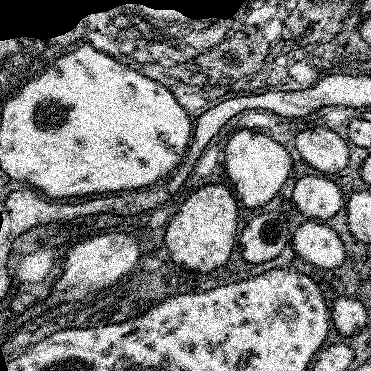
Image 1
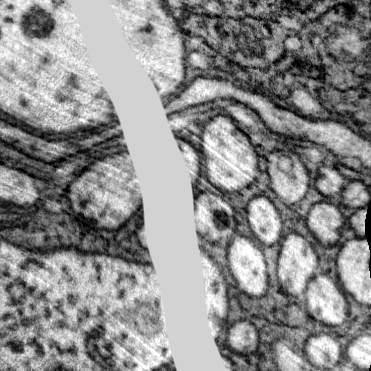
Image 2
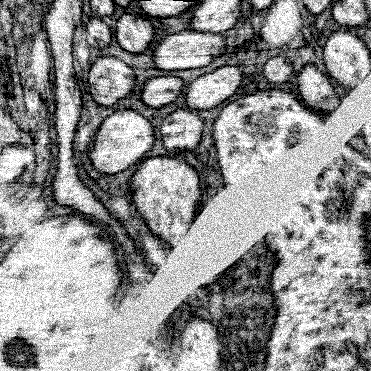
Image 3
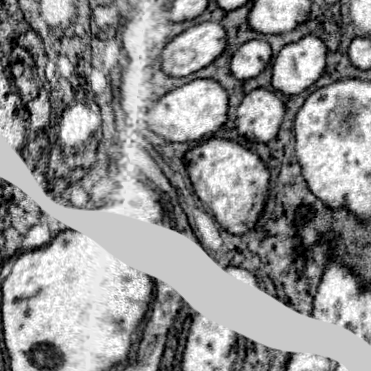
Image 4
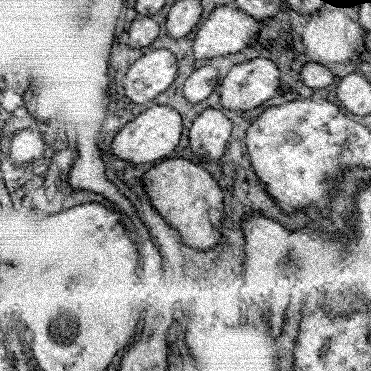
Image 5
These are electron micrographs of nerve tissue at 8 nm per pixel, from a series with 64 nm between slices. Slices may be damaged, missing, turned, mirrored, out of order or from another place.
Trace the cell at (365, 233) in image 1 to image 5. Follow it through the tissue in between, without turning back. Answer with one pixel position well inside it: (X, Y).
(228, 30)

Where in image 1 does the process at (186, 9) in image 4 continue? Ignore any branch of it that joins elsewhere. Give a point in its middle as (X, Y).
(365, 135)

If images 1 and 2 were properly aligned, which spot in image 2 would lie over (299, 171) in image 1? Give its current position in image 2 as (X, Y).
(259, 186)

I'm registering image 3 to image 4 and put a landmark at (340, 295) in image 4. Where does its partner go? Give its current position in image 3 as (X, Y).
(302, 327)

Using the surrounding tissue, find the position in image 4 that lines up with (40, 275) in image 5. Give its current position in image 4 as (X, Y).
(51, 289)

